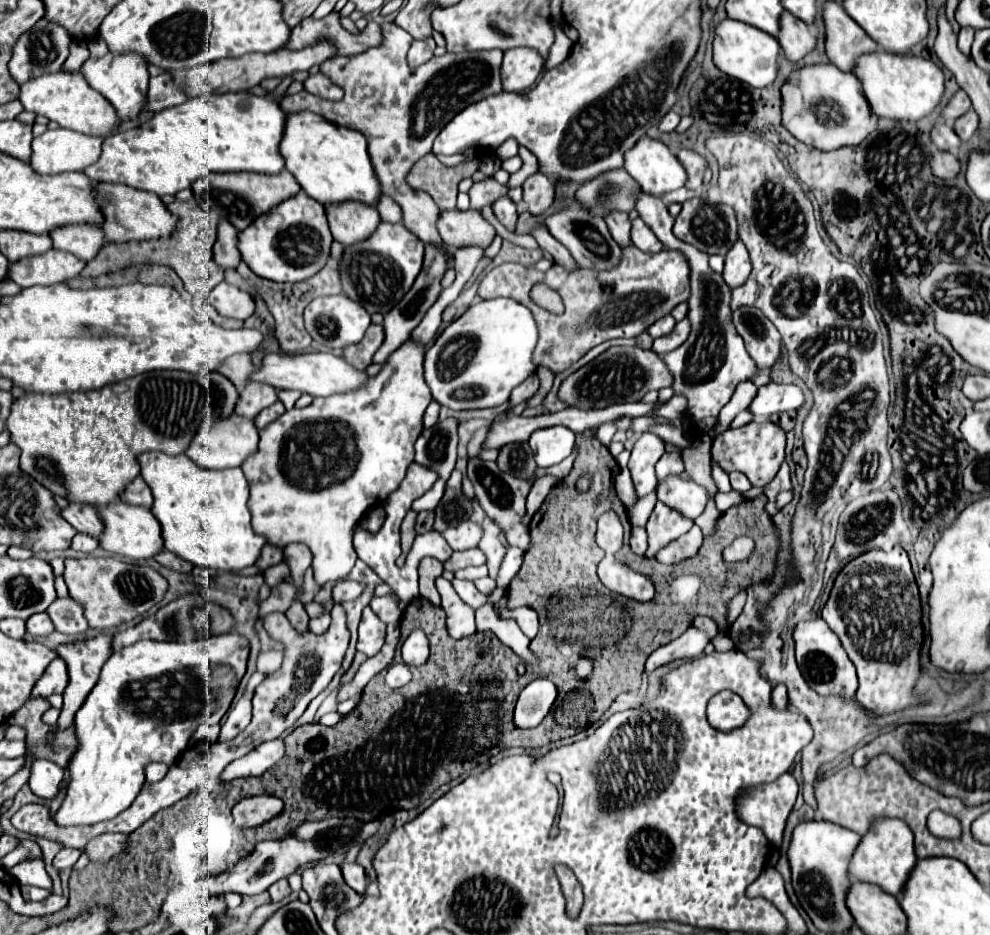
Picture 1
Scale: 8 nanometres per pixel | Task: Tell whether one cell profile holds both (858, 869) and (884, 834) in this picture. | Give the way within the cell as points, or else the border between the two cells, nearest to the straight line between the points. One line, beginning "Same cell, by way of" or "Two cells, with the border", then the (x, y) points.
Same cell, by way of (869, 859)

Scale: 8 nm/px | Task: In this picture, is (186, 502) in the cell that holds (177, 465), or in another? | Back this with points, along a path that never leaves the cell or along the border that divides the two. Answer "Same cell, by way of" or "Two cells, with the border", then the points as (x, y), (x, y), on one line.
Same cell, by way of (181, 484)

